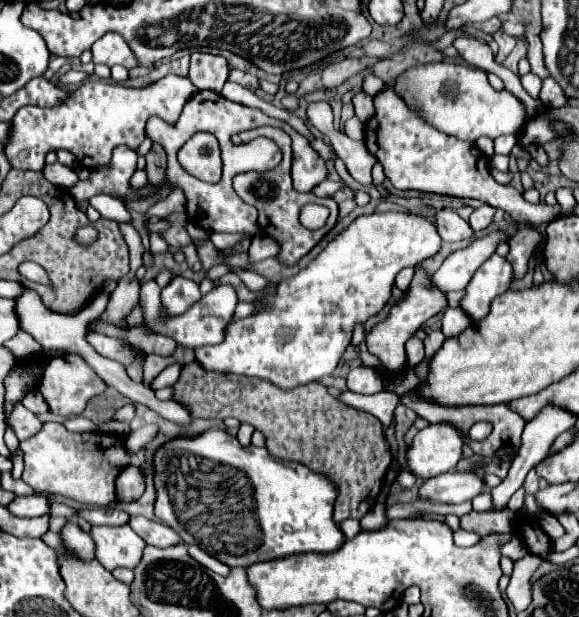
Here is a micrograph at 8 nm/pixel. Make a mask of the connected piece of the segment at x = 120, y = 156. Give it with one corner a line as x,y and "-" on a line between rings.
117,147
113,151
113,157
107,165
99,165
95,169
91,169
89,179
79,181
73,189
71,195
77,201
87,201
93,195
105,193
111,195
123,203
127,201
141,201
145,197
153,197
159,193
157,187
153,185
145,185
145,187
131,187
129,179
137,169
137,155
133,149
129,147

